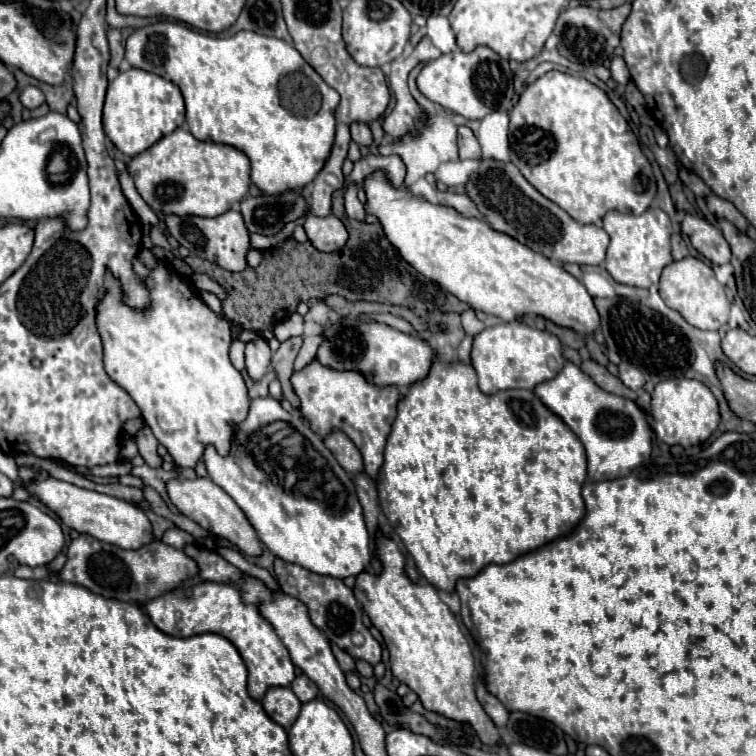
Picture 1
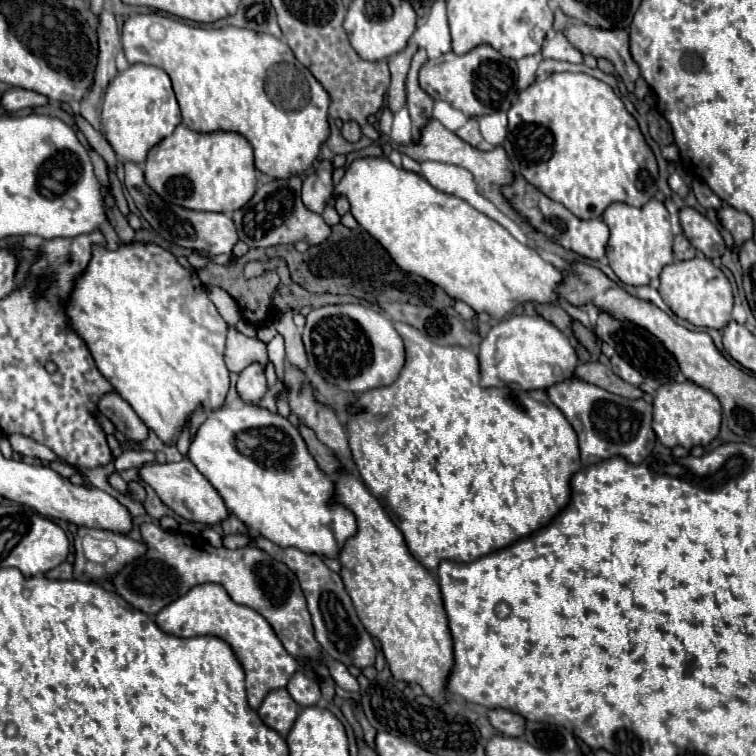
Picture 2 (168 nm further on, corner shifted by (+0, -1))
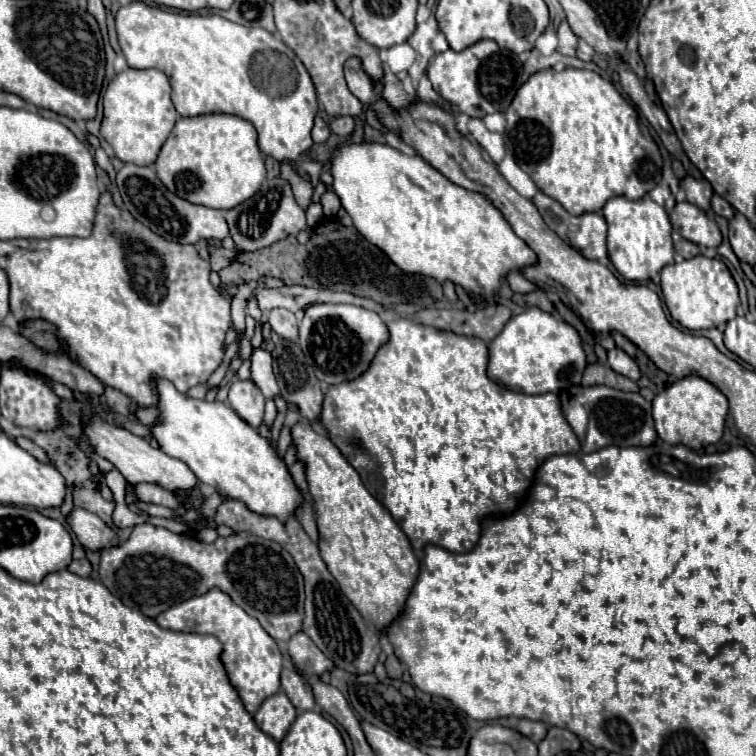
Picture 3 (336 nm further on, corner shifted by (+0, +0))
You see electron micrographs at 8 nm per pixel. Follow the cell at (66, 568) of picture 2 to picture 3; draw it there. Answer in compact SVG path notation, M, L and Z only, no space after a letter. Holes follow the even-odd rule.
M88 559L72 561L72 563L68 565L68 571L70 571L70 573L76 573L76 575L80 575L80 577L88 577L90 571L92 571L92 565L90 565Z

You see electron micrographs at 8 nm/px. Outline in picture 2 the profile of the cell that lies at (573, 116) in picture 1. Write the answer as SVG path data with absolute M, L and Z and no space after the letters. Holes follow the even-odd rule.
M552 74L522 90L518 102L508 110L508 140L514 148L514 172L520 172L532 186L548 198L564 204L582 220L600 218L612 202L626 202L640 208L656 194L658 164L638 122L608 84L588 74Z

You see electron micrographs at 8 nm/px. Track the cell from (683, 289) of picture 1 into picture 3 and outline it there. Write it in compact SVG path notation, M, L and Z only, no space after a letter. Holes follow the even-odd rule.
M704 255L684 259L680 263L668 265L660 271L660 287L664 295L664 303L672 315L682 327L686 329L710 329L726 325L730 319L736 317L736 307L740 303L738 299L738 287L720 259L708 259Z

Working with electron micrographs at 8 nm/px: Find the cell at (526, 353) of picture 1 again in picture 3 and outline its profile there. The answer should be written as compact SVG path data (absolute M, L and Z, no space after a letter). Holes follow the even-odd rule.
M530 307L520 315L514 315L504 325L500 335L490 341L488 351L488 377L512 391L530 395L548 391L558 393L562 389L578 385L586 367L586 355L576 329L538 307Z

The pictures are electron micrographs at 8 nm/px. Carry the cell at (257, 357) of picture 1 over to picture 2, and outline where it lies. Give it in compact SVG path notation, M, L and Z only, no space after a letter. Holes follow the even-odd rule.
M250 364L236 382L238 396L248 404L258 404L266 392L266 376L262 366Z

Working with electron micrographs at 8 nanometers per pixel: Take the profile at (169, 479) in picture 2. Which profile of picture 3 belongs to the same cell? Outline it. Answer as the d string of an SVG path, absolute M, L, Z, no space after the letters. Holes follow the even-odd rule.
M94 419L92 427L86 429L86 437L96 447L96 453L100 457L108 459L124 475L124 479L128 483L134 483L134 485L138 485L138 483L154 483L154 485L160 485L160 487L164 487L164 489L168 489L172 493L184 493L184 495L194 493L194 489L198 487L196 475L192 473L192 469L186 463L166 455L160 449L154 449L146 439L130 433L128 429L112 427L112 425L104 423L104 421Z

